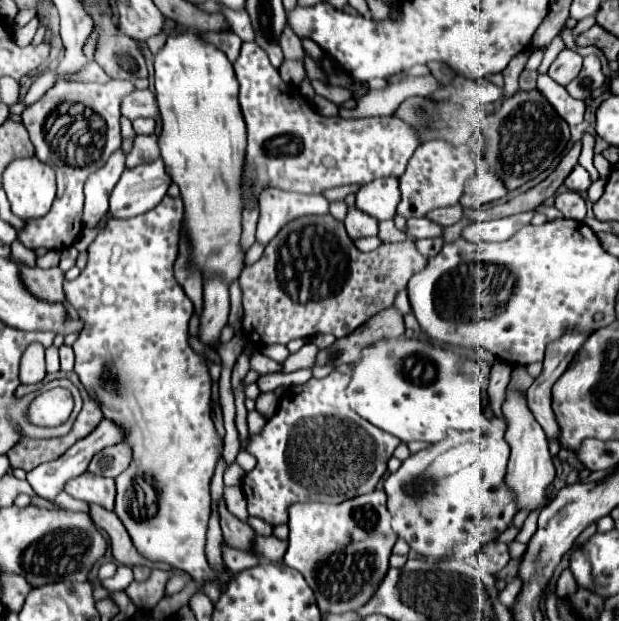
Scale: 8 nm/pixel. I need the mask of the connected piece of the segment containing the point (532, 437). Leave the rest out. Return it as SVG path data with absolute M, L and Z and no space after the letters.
M507 389L507 399L503 403L503 417L507 419L507 443L511 447L511 457L505 473L507 487L515 493L515 501L519 505L519 511L537 511L543 507L543 501L547 497L547 487L555 479L555 467L551 461L547 437L541 429L541 425L535 421L531 411L527 409L525 395Z

